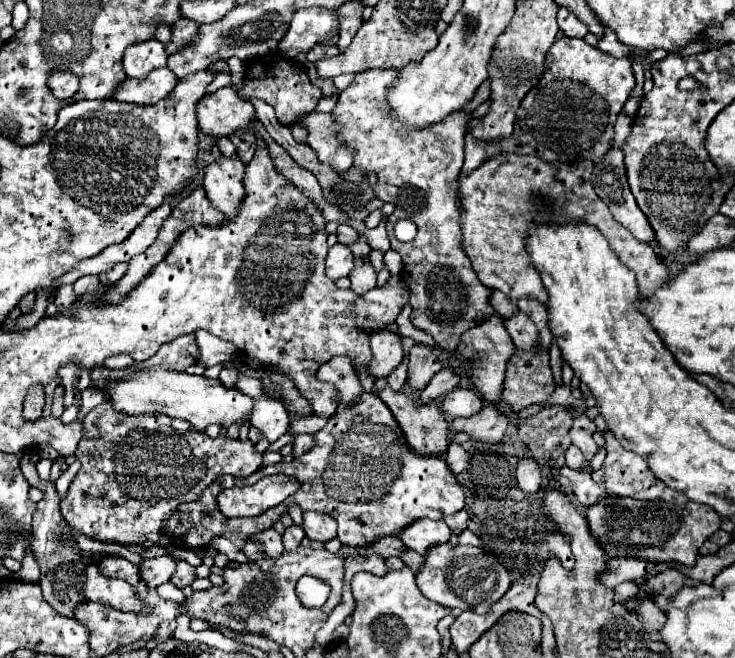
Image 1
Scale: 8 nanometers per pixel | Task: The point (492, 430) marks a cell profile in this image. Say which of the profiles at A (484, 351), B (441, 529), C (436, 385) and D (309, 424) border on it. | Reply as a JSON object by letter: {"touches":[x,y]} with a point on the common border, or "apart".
{"A":{"touches":[492,404]},"B":"apart","C":"apart","D":"apart"}

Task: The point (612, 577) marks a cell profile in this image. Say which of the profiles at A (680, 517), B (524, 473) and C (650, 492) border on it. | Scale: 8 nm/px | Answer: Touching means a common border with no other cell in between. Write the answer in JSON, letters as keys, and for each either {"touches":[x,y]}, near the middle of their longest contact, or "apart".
{"A":{"touches":[633,557]},"B":"apart","C":"apart"}

